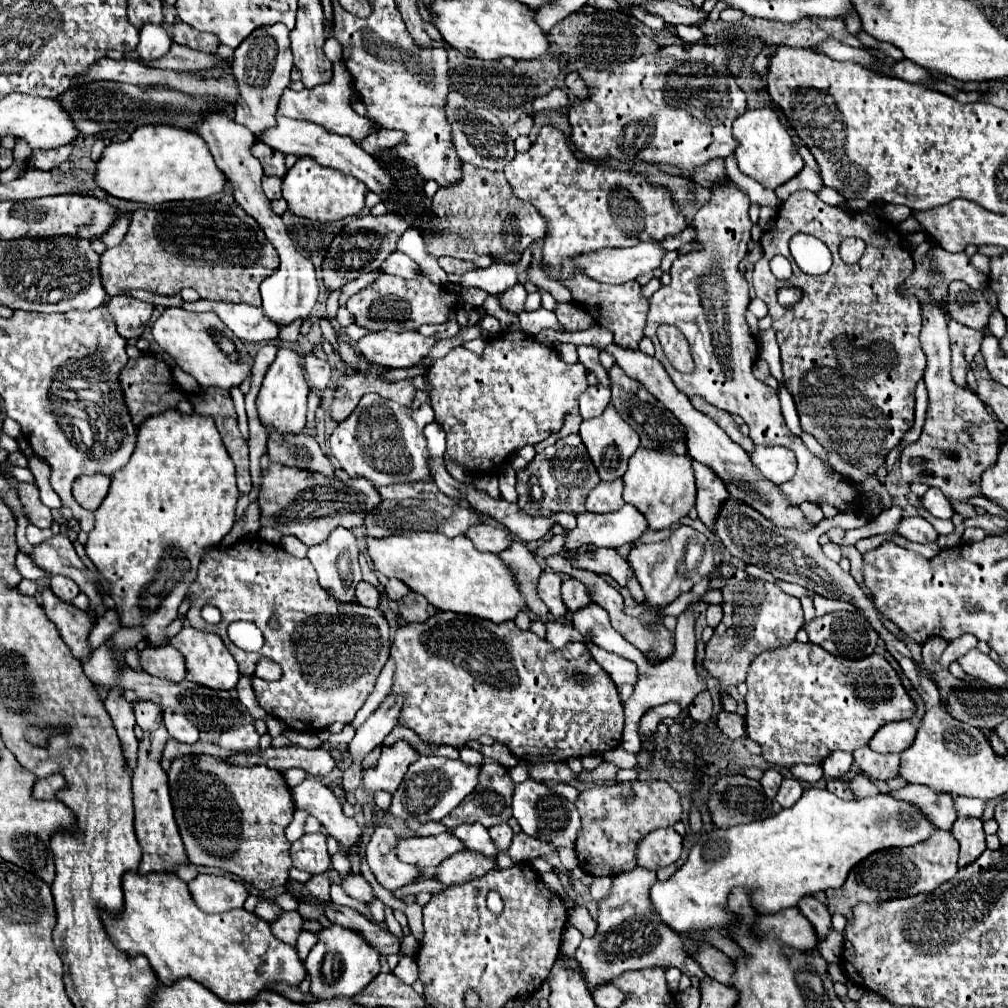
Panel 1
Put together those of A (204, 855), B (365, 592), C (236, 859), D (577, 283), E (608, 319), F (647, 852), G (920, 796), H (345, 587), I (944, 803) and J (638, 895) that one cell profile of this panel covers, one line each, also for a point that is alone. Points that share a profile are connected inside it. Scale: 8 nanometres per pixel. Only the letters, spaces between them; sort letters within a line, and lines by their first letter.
A C
B
D E
F
G I
H
J

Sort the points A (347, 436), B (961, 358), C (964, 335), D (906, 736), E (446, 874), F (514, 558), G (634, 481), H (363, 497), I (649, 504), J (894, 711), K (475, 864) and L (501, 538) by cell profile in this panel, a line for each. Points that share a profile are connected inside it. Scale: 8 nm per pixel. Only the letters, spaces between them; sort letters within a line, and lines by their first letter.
A
B C
D
E K
F
G I
H
J
L

